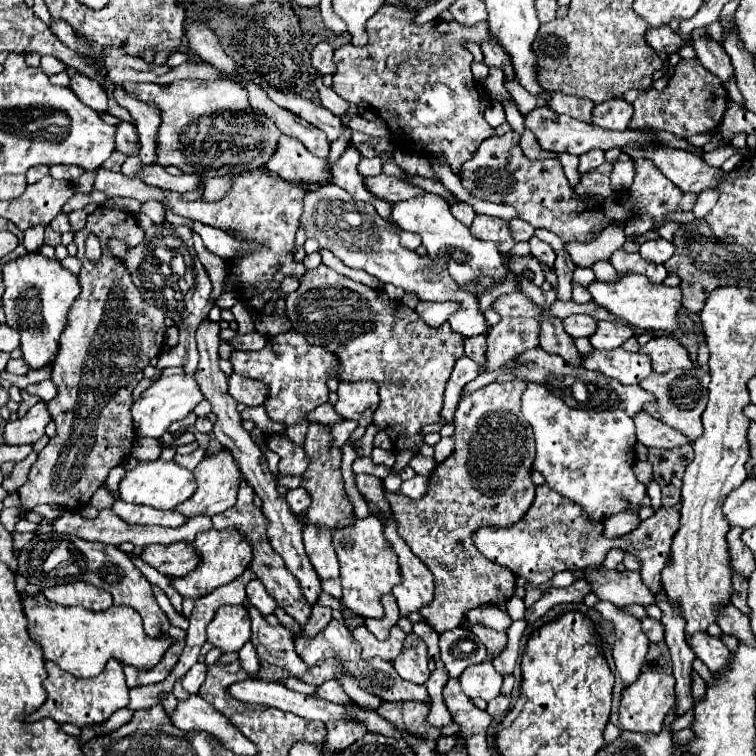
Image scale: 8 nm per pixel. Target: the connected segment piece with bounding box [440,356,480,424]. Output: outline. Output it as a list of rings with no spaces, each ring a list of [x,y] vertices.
[[[462,356],[454,370],[452,370],[452,376],[448,380],[448,386],[446,386],[446,400],[444,400],[444,408],[440,412],[440,416],[444,418],[444,424],[450,424],[454,420],[454,410],[458,406],[458,400],[460,400],[460,392],[462,388],[472,382],[476,376],[480,374],[480,368],[478,364],[474,364],[472,360],[468,360],[468,356]]]

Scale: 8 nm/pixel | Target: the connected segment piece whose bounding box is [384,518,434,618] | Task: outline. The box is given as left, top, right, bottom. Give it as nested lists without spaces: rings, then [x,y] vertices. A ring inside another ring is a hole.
[[[392,518],[384,520],[384,534],[390,540],[392,548],[398,554],[400,570],[402,570],[402,584],[398,584],[392,594],[398,600],[400,616],[408,618],[418,608],[424,608],[434,598],[434,576],[432,572],[406,548],[406,542],[398,536],[396,524]]]

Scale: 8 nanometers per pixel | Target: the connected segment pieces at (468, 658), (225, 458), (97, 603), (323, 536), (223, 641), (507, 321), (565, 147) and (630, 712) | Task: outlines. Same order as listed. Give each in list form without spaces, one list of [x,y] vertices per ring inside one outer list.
[[[454,628],[448,632],[440,634],[440,658],[444,660],[444,668],[450,672],[450,678],[458,678],[468,666],[472,664],[480,664],[486,660],[486,648],[480,640],[476,640],[476,636],[472,636],[470,630],[462,630],[462,628]]]
[[[220,450],[214,456],[204,458],[194,468],[194,476],[196,476],[196,482],[198,482],[198,488],[196,488],[194,496],[188,498],[186,502],[182,502],[174,510],[182,512],[186,518],[192,518],[192,516],[198,516],[198,514],[214,516],[214,514],[220,514],[220,512],[228,510],[228,508],[232,508],[236,504],[239,485],[244,478],[228,450]]]
[[[70,582],[54,588],[46,588],[42,592],[50,602],[60,604],[60,606],[82,606],[92,612],[100,612],[112,606],[112,596],[86,582]]]
[[[304,524],[302,528],[306,554],[318,572],[318,576],[324,578],[336,578],[338,576],[338,558],[332,546],[332,530],[316,524]]]
[[[220,606],[208,624],[208,642],[222,652],[238,652],[250,640],[250,616],[246,606]]]
[[[502,318],[488,330],[488,364],[486,372],[498,372],[504,364],[518,358],[524,350],[536,348],[540,322],[532,318]]]
[[[542,106],[542,108],[536,108],[532,110],[526,118],[524,118],[524,124],[526,128],[530,128],[540,146],[544,150],[550,150],[550,152],[568,152],[568,154],[574,154],[574,156],[582,156],[594,148],[600,148],[600,150],[610,150],[610,148],[622,148],[626,144],[654,144],[656,140],[650,136],[650,134],[642,134],[642,132],[634,132],[634,130],[624,130],[624,132],[614,132],[614,130],[604,130],[604,128],[596,128],[592,124],[584,124],[580,120],[574,120],[570,116],[562,116],[562,114],[556,114],[552,112],[548,106]]]
[[[644,672],[640,678],[622,692],[620,700],[620,728],[630,732],[652,732],[658,734],[664,728],[664,720],[674,706],[674,676],[660,672]]]

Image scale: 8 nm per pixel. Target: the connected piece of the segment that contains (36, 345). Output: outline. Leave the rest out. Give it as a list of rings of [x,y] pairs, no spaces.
[[[28,252],[28,254],[4,264],[4,284],[6,284],[6,290],[2,296],[2,308],[6,312],[6,324],[20,332],[20,348],[24,352],[24,360],[28,362],[30,368],[42,368],[42,366],[50,364],[58,352],[58,338],[66,326],[68,308],[80,294],[78,278],[70,270],[66,270],[60,264],[60,260],[56,260],[56,258],[50,260],[50,258],[42,256],[40,252]]]

